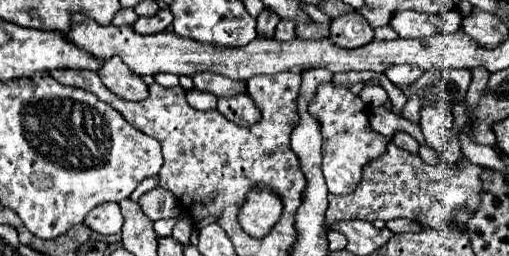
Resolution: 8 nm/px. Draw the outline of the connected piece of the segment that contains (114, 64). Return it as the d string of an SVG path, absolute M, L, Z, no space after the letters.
M111 57L109 61L105 61L99 71L99 77L103 85L121 99L129 99L129 101L147 99L147 91L149 91L147 85L139 75L127 69L119 57Z

